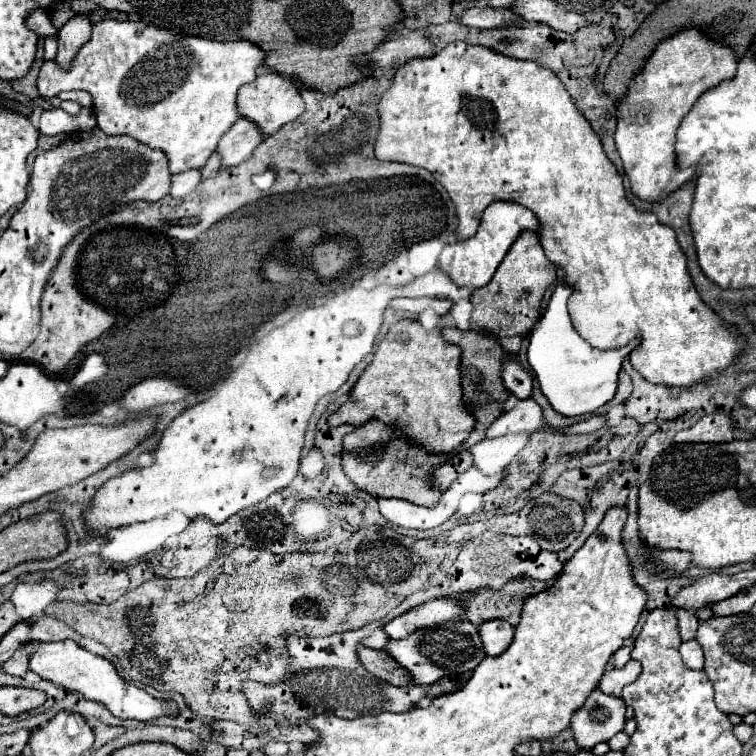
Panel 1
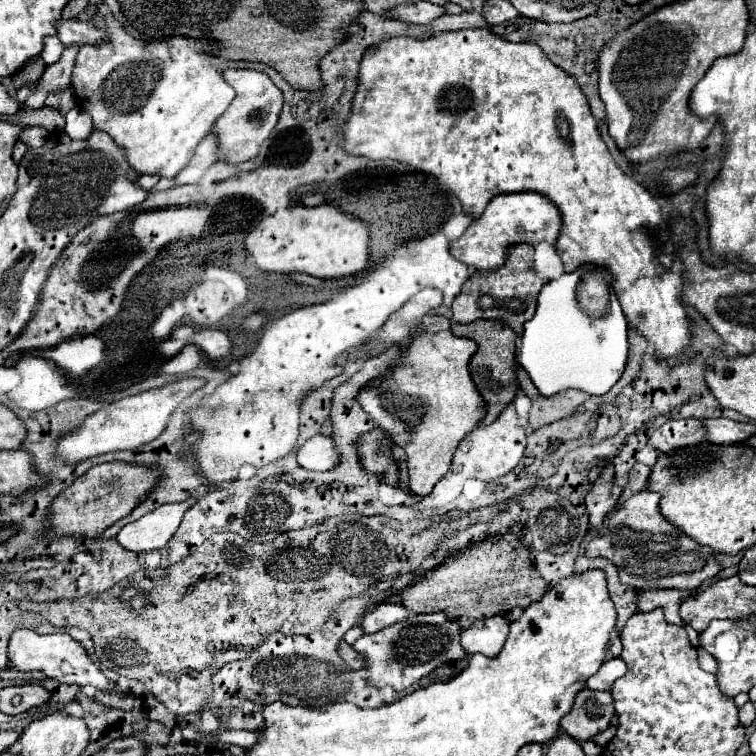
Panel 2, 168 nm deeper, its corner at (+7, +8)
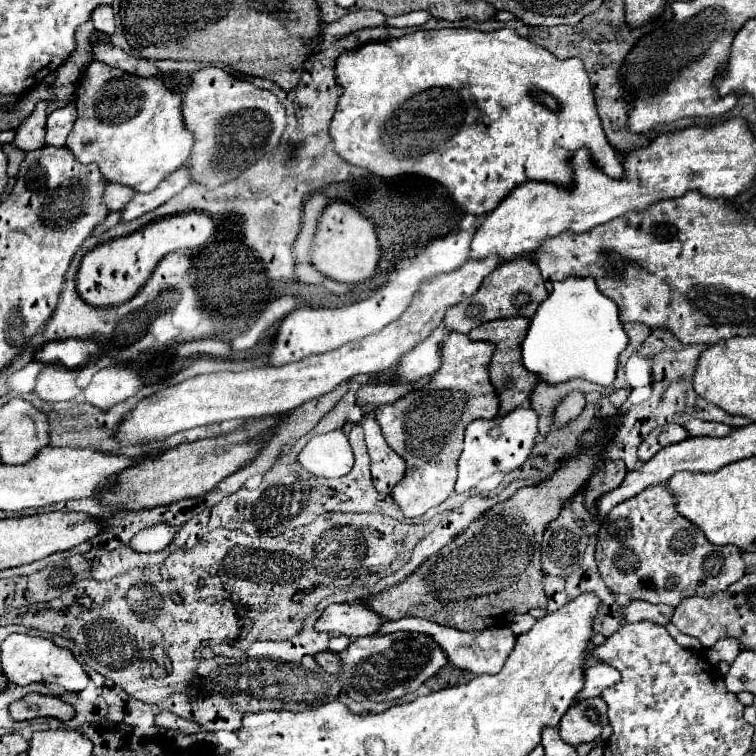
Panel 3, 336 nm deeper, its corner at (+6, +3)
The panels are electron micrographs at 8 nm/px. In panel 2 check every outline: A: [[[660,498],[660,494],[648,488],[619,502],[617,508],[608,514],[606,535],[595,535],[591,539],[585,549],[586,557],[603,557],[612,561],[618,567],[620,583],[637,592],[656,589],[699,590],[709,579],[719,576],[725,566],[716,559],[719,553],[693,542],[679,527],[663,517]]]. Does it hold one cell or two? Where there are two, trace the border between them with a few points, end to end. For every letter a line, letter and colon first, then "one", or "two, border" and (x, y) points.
A: one

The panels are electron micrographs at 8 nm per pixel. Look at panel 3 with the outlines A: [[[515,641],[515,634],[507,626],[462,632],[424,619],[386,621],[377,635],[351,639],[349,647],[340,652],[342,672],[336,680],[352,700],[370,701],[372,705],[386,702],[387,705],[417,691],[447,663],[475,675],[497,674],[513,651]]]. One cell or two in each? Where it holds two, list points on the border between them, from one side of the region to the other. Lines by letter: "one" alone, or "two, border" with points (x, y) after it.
A: two, border (377, 635), (400, 630), (427, 633), (443, 649), (449, 662)

